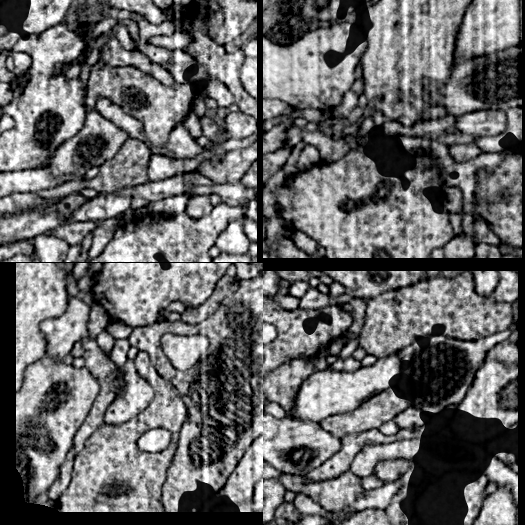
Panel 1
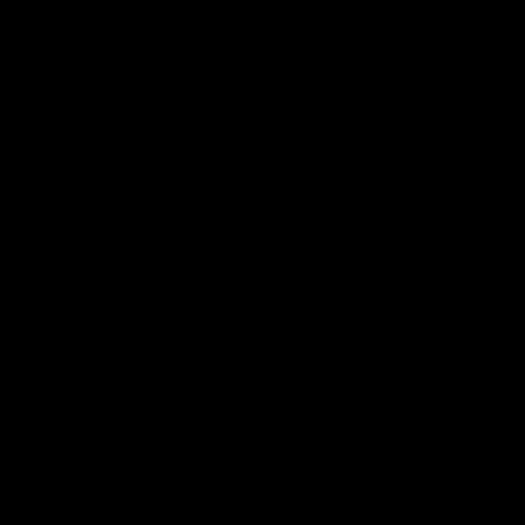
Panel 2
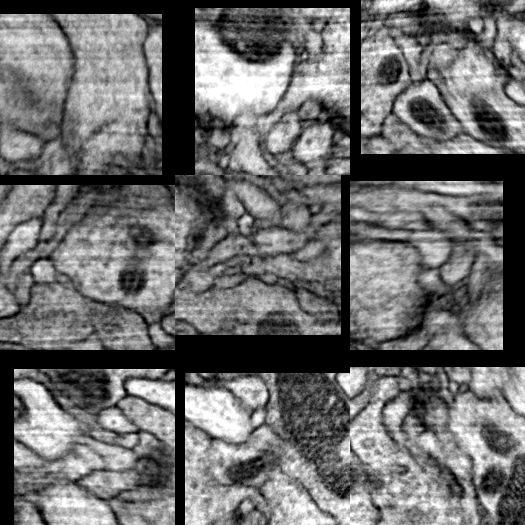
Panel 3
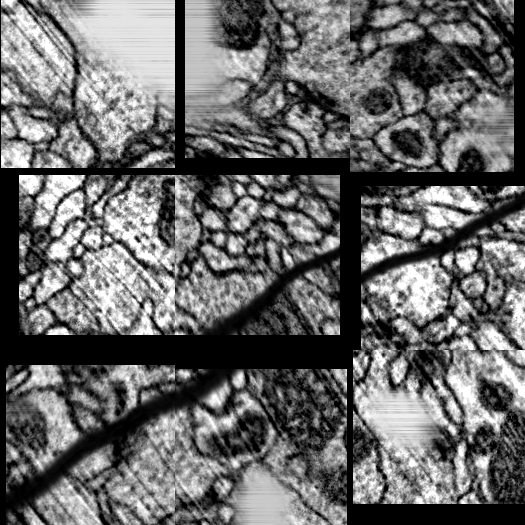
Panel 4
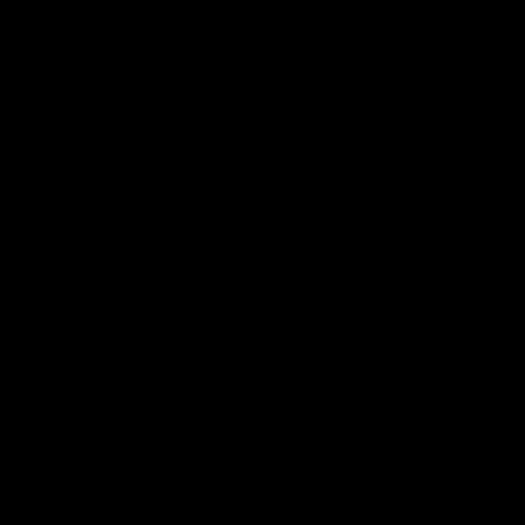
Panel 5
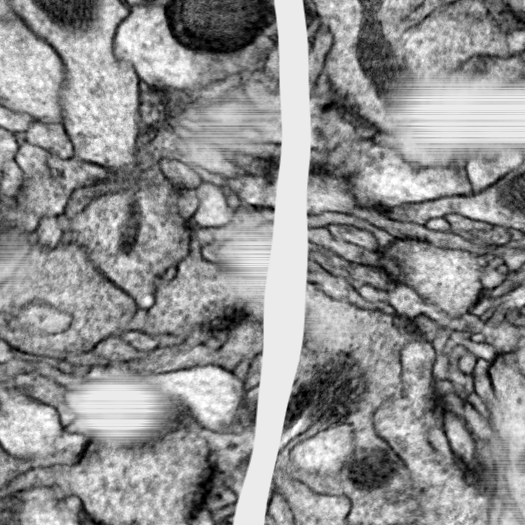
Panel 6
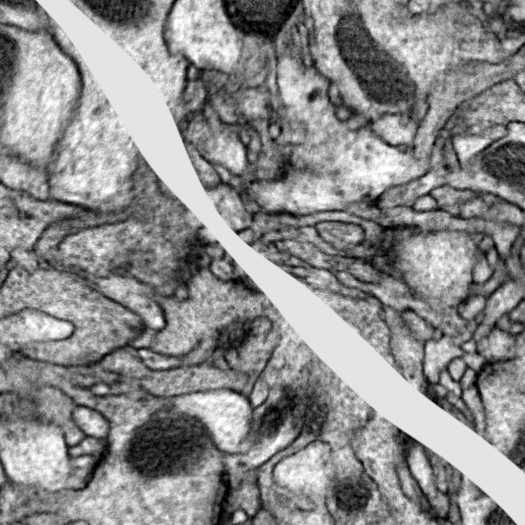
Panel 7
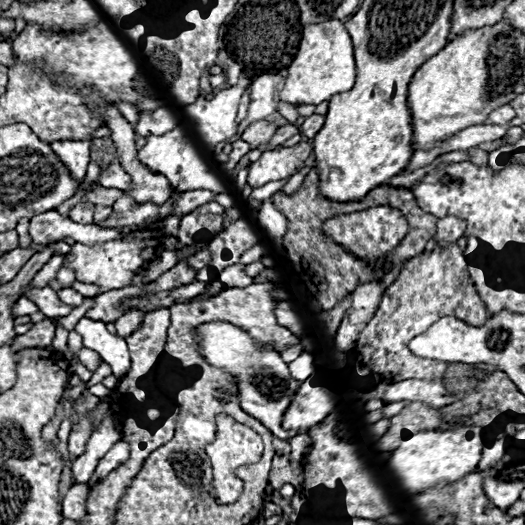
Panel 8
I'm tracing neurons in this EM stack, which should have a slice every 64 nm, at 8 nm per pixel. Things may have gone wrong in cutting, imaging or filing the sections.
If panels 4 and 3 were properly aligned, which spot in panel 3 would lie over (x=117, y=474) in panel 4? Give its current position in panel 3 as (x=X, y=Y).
(x=140, y=497)

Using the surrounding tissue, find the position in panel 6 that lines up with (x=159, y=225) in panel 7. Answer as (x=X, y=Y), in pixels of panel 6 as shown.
(x=161, y=204)

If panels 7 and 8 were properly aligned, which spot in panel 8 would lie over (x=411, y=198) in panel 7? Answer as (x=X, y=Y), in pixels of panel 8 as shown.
(x=139, y=193)

